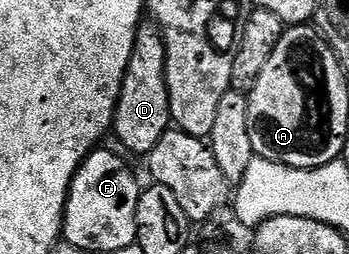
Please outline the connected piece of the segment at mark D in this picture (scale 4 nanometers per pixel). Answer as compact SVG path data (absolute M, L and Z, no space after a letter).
M145 19L137 26L135 47L131 47L131 59L123 75L112 132L119 143L123 143L126 154L148 155L170 129L172 120L171 99L167 91L167 47L161 38L161 30L152 20Z

